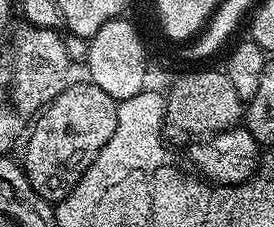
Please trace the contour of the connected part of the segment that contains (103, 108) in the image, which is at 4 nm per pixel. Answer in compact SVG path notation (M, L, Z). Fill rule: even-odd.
M87 79L81 82L70 82L61 91L59 97L50 102L34 120L30 133L26 138L27 145L21 166L25 170L25 175L31 183L31 187L37 191L38 195L50 203L61 202L69 195L71 189L78 183L91 162L98 156L99 150L105 146L115 133L115 126L118 124L118 100L104 92L99 86L91 83Z

